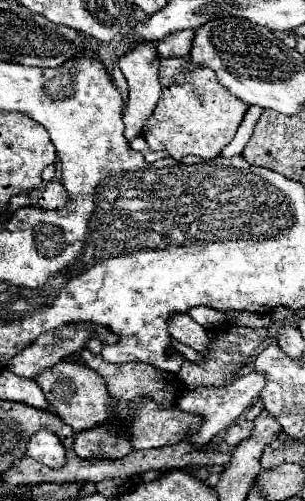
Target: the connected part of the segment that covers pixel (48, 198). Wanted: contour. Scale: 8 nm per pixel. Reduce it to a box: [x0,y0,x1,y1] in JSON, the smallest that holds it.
[39,179,67,209]

